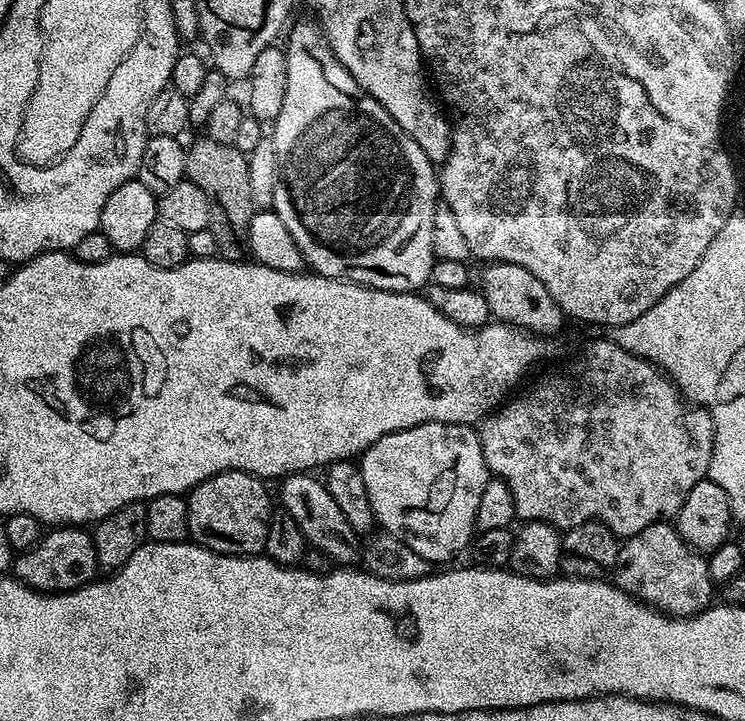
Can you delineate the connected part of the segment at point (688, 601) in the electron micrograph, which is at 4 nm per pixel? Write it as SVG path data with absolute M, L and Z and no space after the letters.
M668 522L646 526L646 530L638 530L638 534L627 537L621 543L614 583L623 592L635 596L640 603L675 617L694 616L714 600L714 581L708 573L707 559L690 547Z

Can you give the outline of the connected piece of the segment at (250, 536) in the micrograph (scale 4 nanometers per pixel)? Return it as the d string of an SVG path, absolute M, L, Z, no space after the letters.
M223 472L211 476L206 482L187 493L188 535L202 548L211 552L221 552L224 556L259 556L266 546L266 530L274 511L274 500L264 489L265 481L249 472Z

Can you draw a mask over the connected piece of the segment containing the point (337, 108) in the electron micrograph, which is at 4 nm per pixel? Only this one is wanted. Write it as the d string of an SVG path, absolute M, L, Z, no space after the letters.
M293 23L287 29L286 40L288 44L284 48L286 58L286 99L282 101L282 110L278 110L278 118L271 125L270 139L274 142L274 154L278 154L278 182L274 182L274 202L271 211L282 218L286 230L290 230L290 238L298 246L298 250L304 255L305 265L315 275L334 278L335 280L346 280L354 284L362 284L366 288L377 288L387 292L416 292L423 289L432 279L432 266L434 257L432 254L432 243L430 242L430 226L434 222L434 210L438 203L438 172L433 161L428 159L422 146L386 114L386 110L377 100L372 97L338 62L338 58L328 47L324 33L314 23Z

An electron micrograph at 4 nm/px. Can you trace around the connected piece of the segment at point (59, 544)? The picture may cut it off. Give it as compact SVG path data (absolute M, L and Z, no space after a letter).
M56 526L45 531L33 548L19 553L13 559L10 572L37 592L74 592L97 579L99 568L92 532L87 527Z

